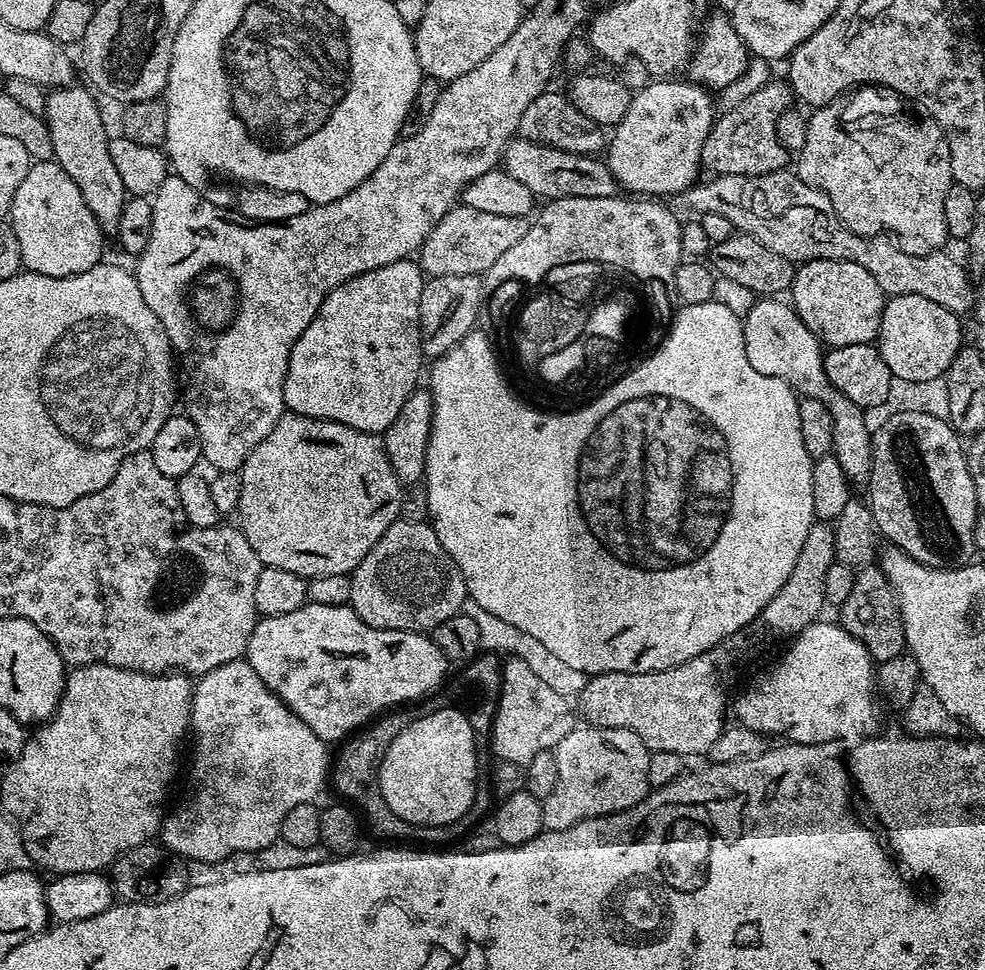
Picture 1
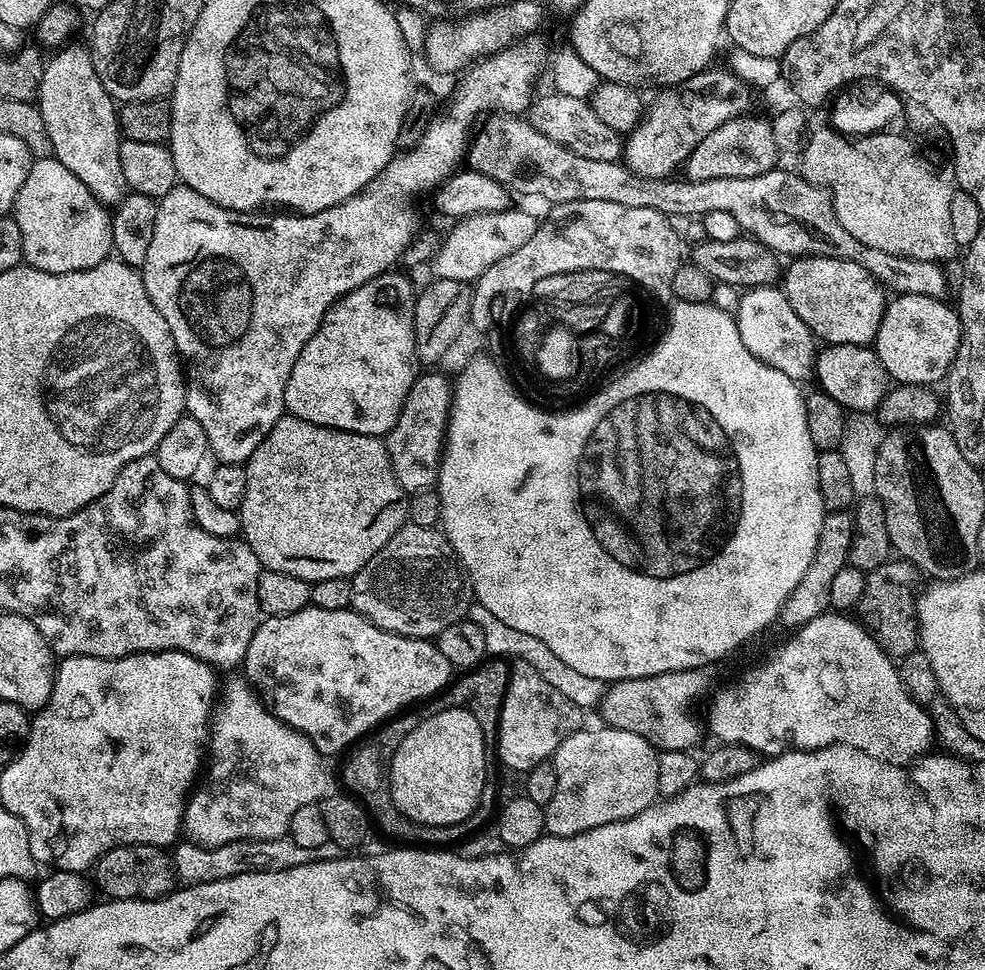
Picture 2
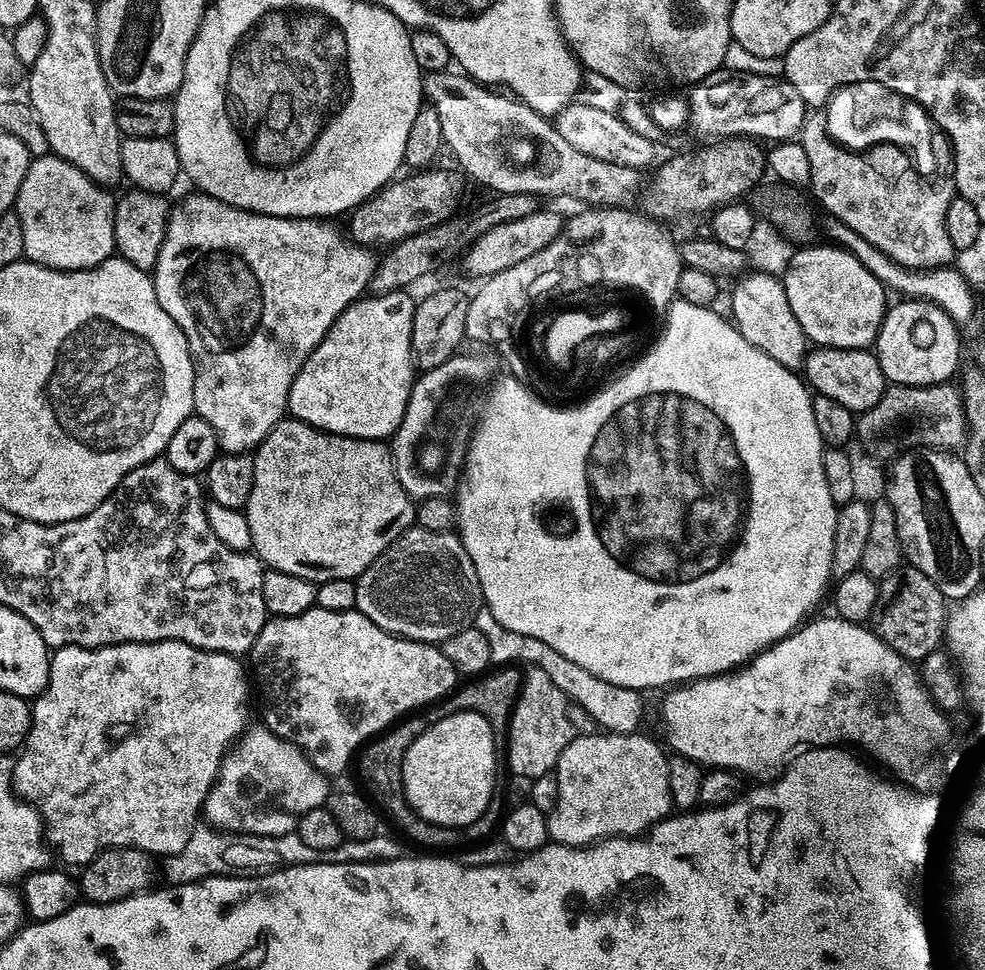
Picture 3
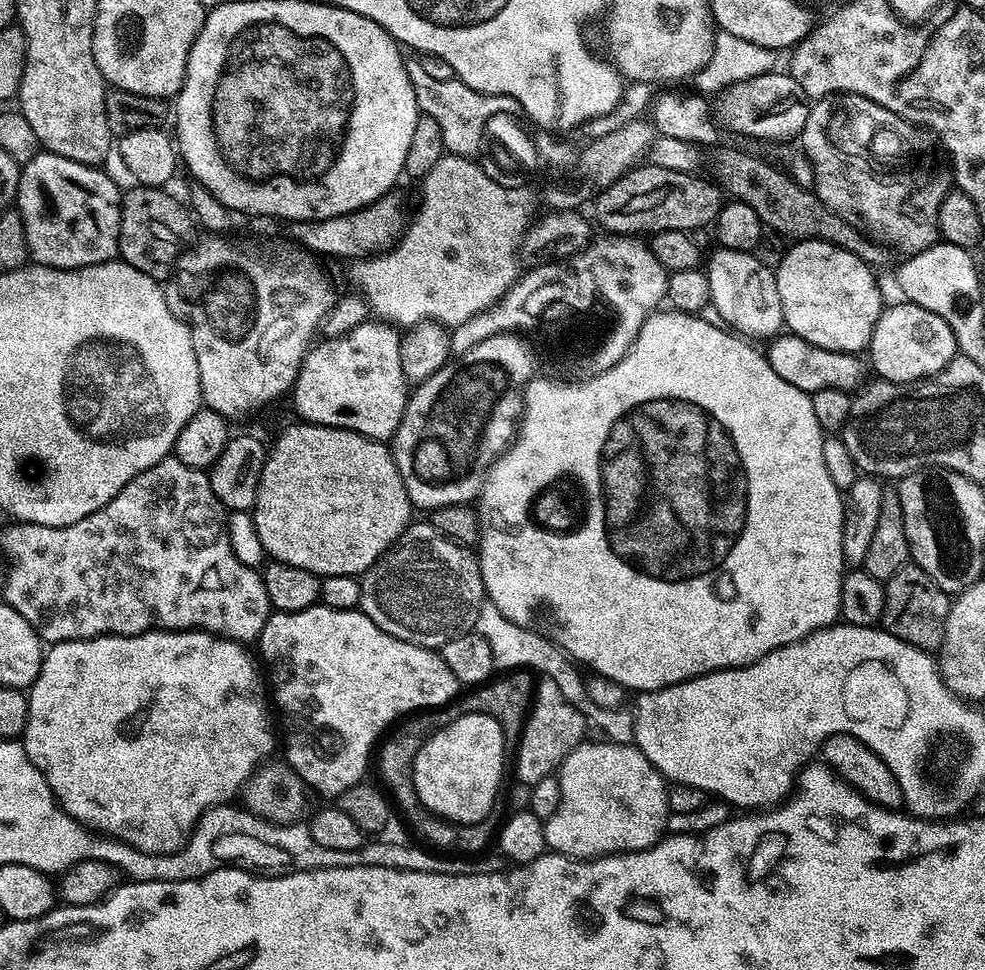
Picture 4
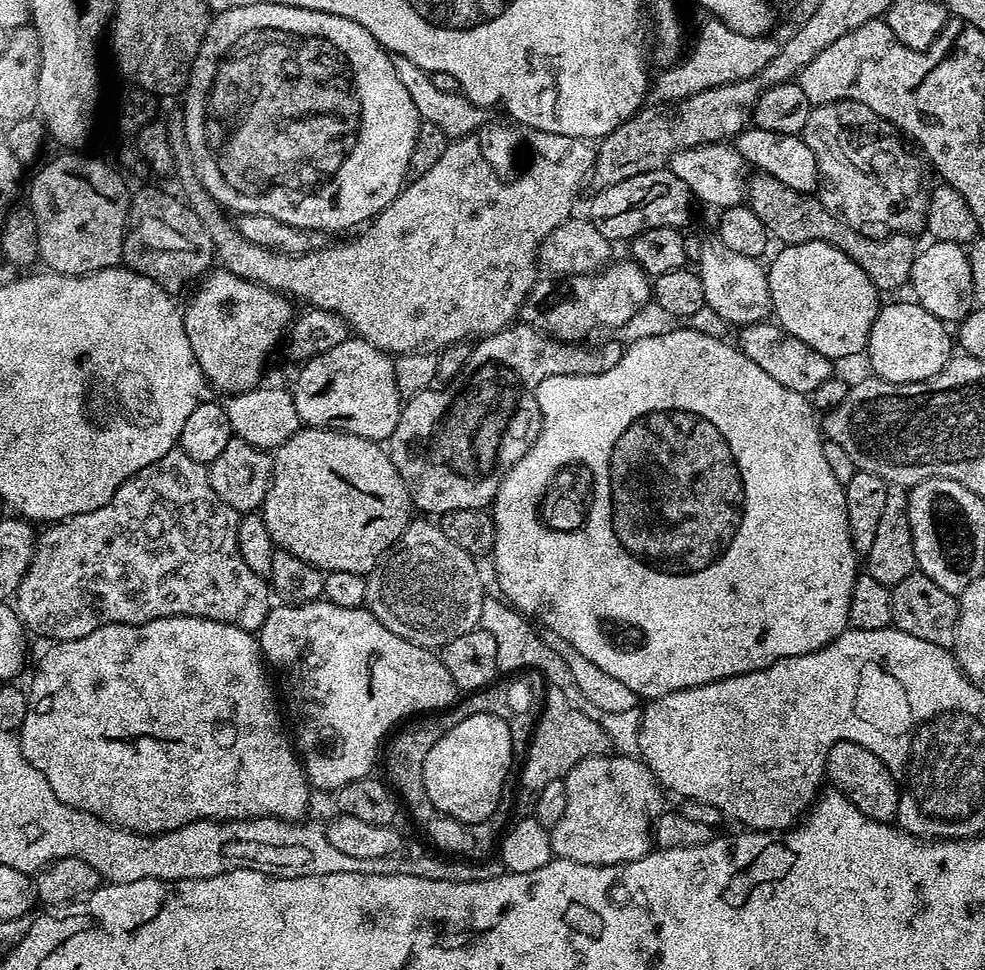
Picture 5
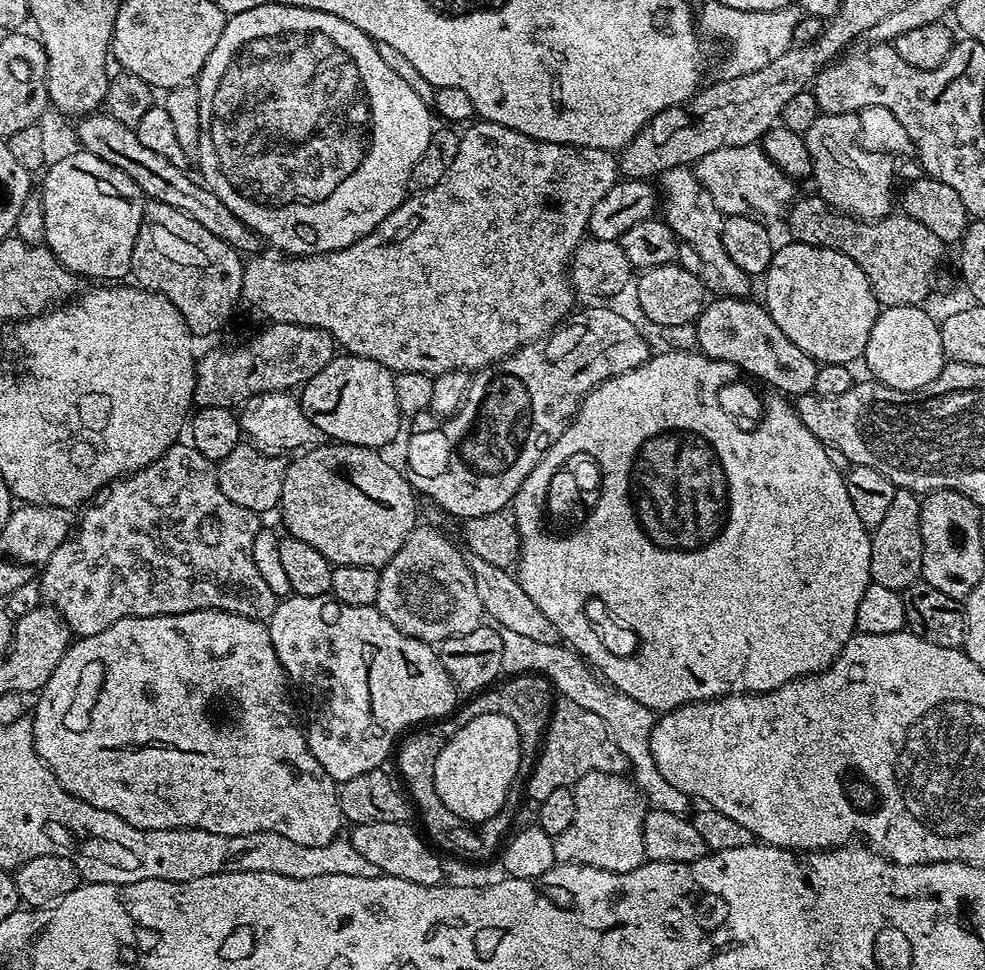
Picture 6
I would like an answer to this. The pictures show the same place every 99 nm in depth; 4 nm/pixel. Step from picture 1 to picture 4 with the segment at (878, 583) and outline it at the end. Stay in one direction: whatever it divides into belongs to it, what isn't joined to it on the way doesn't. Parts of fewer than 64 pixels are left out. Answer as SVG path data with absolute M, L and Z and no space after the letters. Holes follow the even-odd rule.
M909 562L884 584L882 627L885 632L894 634L894 638L902 638L902 642L912 644L915 648L936 650L943 640L949 605L949 593L942 591L930 574Z

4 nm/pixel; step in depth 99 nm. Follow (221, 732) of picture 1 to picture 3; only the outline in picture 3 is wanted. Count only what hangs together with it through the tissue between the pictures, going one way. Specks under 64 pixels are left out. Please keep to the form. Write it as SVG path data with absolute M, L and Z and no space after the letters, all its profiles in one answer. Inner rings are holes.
M263 726L249 727L236 742L220 766L216 784L209 790L202 809L207 821L226 832L245 832L255 836L287 836L295 833L300 816L315 808L325 807L330 795L329 777L323 776L315 766L304 757L298 746L278 738Z

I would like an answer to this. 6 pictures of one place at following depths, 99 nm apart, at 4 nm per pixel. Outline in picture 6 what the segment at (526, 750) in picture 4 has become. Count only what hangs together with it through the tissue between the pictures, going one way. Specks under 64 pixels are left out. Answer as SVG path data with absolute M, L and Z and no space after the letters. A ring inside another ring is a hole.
M560 698L552 705L552 716L548 720L548 731L544 733L544 743L540 746L536 765L527 773L528 796L533 802L539 802L545 800L554 790L572 788L591 772L624 774L628 771L626 754L618 750L606 722L602 722L598 714L578 706L578 702Z

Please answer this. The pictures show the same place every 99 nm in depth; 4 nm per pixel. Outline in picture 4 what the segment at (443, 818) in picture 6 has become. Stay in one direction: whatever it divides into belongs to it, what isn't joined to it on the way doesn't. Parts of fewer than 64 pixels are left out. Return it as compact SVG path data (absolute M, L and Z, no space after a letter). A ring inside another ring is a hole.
M512 670L473 687L469 692L472 693L465 700L460 698L453 703L445 704L443 708L421 711L419 714L397 723L394 728L396 733L392 737L389 735L379 745L374 768L380 771L381 781L379 780L379 783L386 789L387 795L394 801L395 807L396 804L400 807L401 814L408 819L409 826L421 836L419 839L425 845L436 850L455 850L460 854L480 854L491 845L488 844L491 840L493 843L494 837L497 835L497 817L490 815L481 824L453 824L450 820L443 820L441 816L435 816L418 798L418 794L414 790L414 758L418 758L418 750L422 750L427 737L450 726L450 722L462 718L468 712L481 712L494 718L494 722L498 722L498 726L502 726L505 741L519 741L524 724L528 721L528 709L532 706L534 676L528 670Z

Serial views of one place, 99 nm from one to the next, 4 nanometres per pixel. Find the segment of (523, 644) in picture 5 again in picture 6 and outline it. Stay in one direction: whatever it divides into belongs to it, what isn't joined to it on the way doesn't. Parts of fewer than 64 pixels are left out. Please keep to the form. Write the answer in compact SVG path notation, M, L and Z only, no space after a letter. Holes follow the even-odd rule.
M499 629L502 638L502 666L508 674L535 674L544 676L549 684L563 699L578 702L578 706L598 714L606 722L608 732L616 740L618 750L626 754L631 779L640 790L649 809L666 810L678 816L684 816L690 805L690 798L678 786L670 786L662 776L658 766L654 766L654 754L650 754L650 734L658 719L657 713L651 712L642 702L630 698L609 686L593 669L584 657L572 651L563 643L547 645L534 642L523 635L514 634L511 630Z

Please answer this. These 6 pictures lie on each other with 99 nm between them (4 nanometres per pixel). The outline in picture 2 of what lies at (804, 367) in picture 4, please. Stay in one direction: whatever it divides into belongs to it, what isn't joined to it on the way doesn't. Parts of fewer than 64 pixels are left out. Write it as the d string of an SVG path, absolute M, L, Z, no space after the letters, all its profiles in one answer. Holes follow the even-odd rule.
M830 344L821 347L816 353L814 380L817 380L819 391L830 394L851 412L873 412L880 407L890 389L888 371L882 366L875 347L866 344Z

